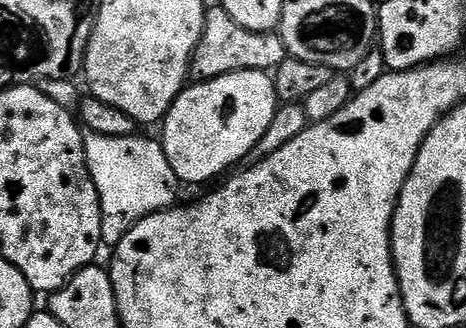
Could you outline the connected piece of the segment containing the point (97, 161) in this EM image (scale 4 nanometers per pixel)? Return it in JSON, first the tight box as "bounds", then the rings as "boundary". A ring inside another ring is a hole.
{"bounds":[83,133,180,246],"boundary":[[[87,133],[83,146],[89,175],[97,187],[101,203],[101,239],[104,246],[120,244],[141,219],[162,209],[170,209],[180,200],[179,176],[173,167],[169,167],[169,159],[158,140],[150,141],[142,135],[110,137]]]}

